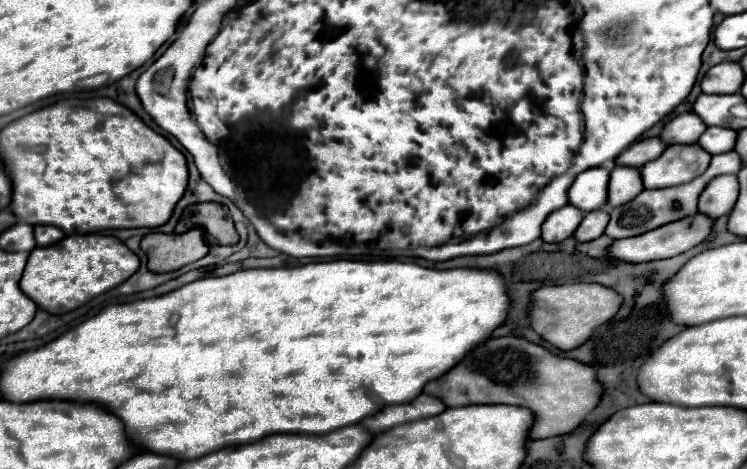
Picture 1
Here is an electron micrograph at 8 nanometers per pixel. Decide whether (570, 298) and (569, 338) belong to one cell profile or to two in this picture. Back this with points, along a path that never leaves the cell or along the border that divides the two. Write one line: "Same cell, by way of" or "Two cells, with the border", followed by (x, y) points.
Same cell, by way of (575, 318)

